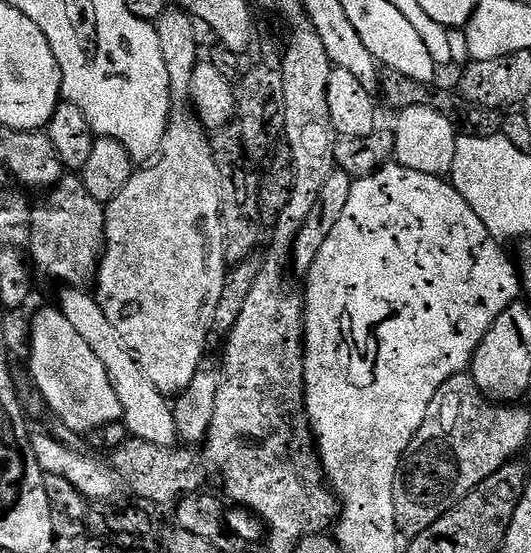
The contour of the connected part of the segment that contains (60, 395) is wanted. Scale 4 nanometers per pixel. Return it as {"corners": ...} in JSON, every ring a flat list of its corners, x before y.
{"corners":[[58,306,43,307,31,319,31,379,45,407,59,418,58,422,62,426,68,427,76,436,86,436,88,431,118,423,123,418,121,401,117,401,117,393,113,390,113,381,109,381,109,373,105,373,105,365,101,365,97,353,89,349,88,343,77,334,77,329,73,329,73,324,63,316]]}

